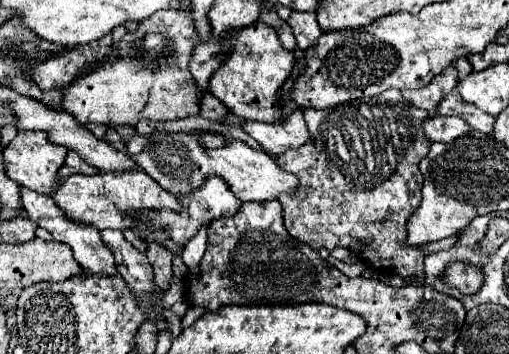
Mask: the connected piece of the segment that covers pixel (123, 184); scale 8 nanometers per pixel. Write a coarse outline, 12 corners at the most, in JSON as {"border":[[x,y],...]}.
{"border":[[143,170],[73,174],[53,194],[69,220],[129,228],[177,196]]}

